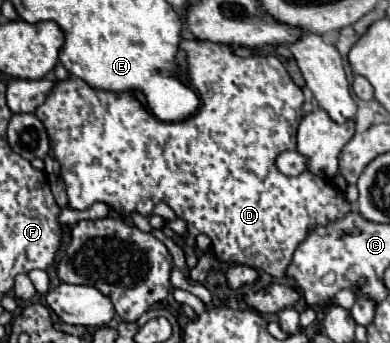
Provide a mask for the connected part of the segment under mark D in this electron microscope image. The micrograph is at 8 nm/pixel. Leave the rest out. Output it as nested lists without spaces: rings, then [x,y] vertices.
[[[183,39],[187,51],[189,83],[201,97],[201,107],[189,119],[165,123],[141,107],[131,93],[111,93],[89,87],[79,77],[57,81],[51,95],[35,115],[45,123],[53,155],[63,169],[77,169],[77,175],[63,175],[71,209],[87,209],[101,201],[121,213],[125,223],[133,227],[133,213],[147,217],[152,205],[165,201],[181,219],[187,221],[189,245],[199,233],[211,237],[217,257],[225,263],[243,263],[261,269],[273,277],[283,277],[295,247],[305,239],[309,227],[331,223],[345,217],[353,207],[341,191],[317,175],[281,175],[275,159],[281,151],[295,149],[295,133],[299,123],[297,109],[303,107],[303,91],[291,81],[289,73],[275,55],[237,57],[231,47],[209,41]]]

